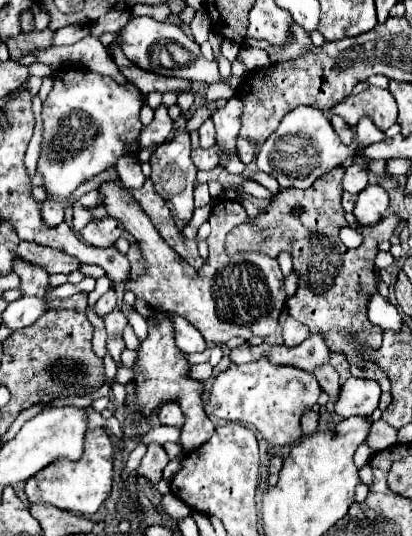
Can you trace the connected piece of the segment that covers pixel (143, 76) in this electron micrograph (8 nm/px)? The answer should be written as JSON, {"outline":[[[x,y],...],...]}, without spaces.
{"outline":[[[109,44],[107,46],[107,52],[113,58],[113,62],[117,64],[117,68],[121,70],[121,74],[133,86],[137,86],[143,94],[149,94],[149,92],[171,92],[171,90],[177,90],[181,94],[181,92],[191,90],[191,82],[189,80],[183,80],[183,78],[167,78],[167,76],[153,74],[153,72],[147,72],[147,70],[137,68],[133,62],[129,62],[123,56],[121,48],[115,46],[115,44]]]}

